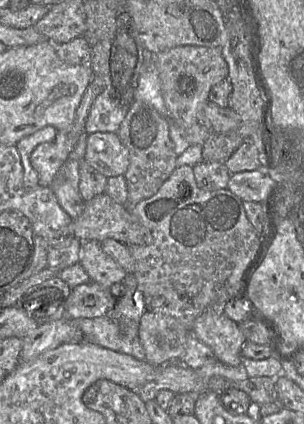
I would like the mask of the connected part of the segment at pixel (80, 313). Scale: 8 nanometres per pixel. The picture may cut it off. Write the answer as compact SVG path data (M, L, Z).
M90 281L71 288L65 316L72 319L102 317L111 313L116 302L109 289Z

